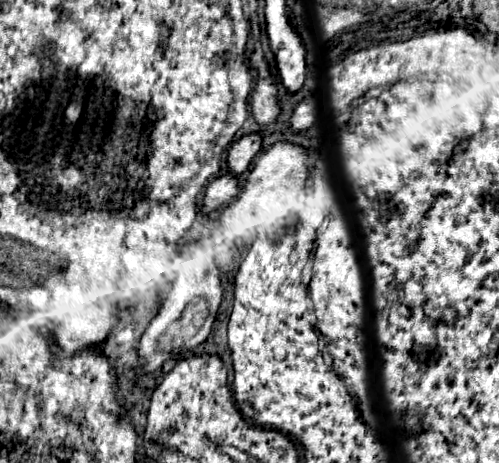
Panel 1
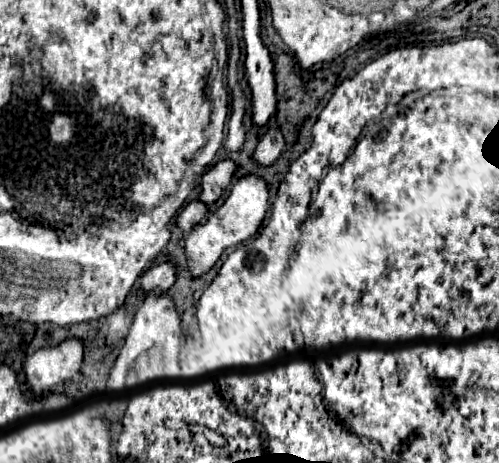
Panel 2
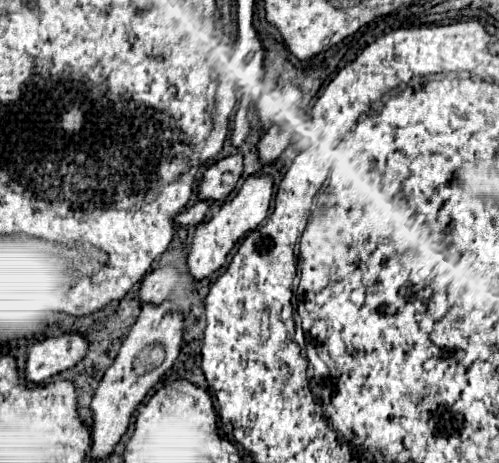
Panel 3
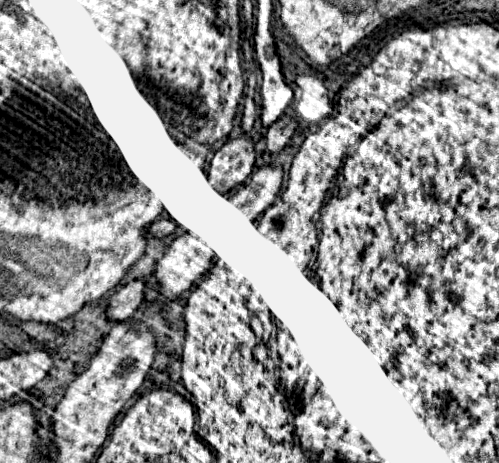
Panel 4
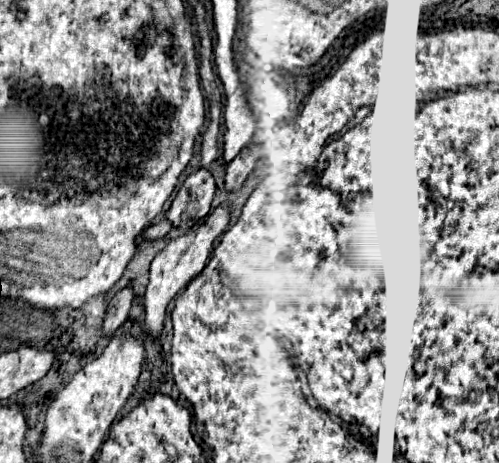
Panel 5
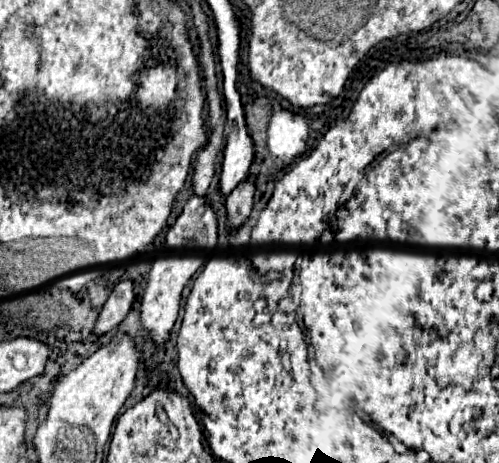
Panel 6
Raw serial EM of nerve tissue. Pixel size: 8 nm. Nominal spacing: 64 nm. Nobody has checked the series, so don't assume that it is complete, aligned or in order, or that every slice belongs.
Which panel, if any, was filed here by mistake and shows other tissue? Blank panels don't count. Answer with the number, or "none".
none

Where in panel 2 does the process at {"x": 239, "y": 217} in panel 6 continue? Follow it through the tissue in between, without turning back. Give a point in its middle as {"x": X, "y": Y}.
{"x": 269, "y": 149}

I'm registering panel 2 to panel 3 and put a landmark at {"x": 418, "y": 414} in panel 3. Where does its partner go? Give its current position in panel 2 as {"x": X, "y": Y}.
{"x": 414, "y": 385}

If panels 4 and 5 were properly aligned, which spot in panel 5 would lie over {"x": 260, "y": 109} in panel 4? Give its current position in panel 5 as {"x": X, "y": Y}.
{"x": 228, "y": 132}

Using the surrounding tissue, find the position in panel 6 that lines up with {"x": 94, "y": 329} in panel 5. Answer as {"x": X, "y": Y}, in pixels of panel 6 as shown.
{"x": 98, "y": 315}

